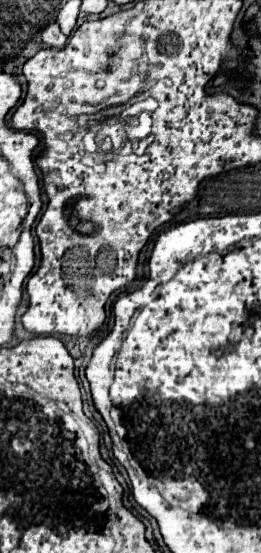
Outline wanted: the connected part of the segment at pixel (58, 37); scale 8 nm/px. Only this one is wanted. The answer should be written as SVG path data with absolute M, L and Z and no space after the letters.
M52 22L52 24L48 24L42 30L42 42L46 46L50 46L50 48L64 48L66 46L66 40L68 40L68 36L62 34L58 22Z

